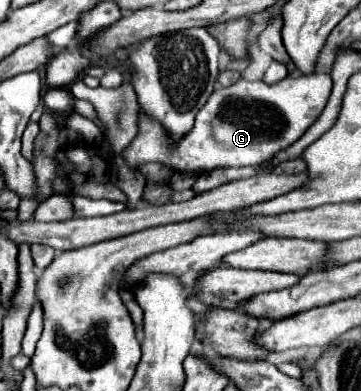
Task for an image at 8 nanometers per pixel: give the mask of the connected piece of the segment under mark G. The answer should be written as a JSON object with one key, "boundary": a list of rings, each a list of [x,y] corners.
{"boundary":[[[329,74],[287,76],[277,84],[265,84],[263,80],[247,82],[241,78],[237,84],[215,90],[209,96],[195,118],[195,128],[185,134],[175,148],[169,148],[163,126],[143,114],[143,118],[139,118],[139,134],[123,152],[123,158],[131,168],[143,162],[161,162],[177,172],[209,172],[227,166],[261,164],[305,134],[323,112],[331,88],[333,82]]]}

